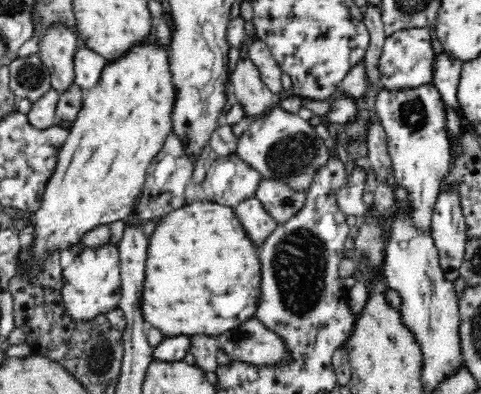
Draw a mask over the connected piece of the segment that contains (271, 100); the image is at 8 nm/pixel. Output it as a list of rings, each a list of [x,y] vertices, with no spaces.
[[[250,57],[234,61],[231,84],[237,103],[244,108],[245,116],[249,118],[277,103],[273,92],[262,81],[258,65]]]

